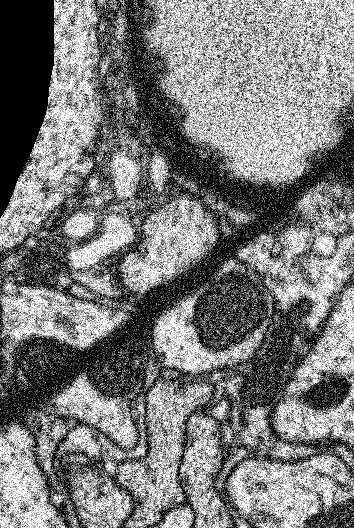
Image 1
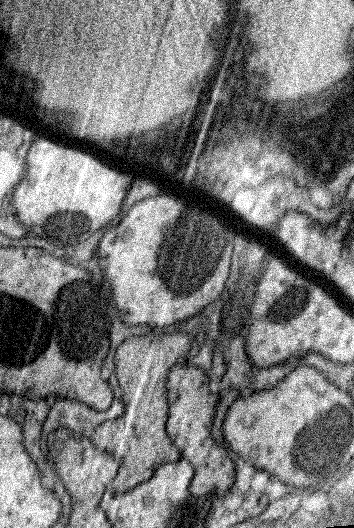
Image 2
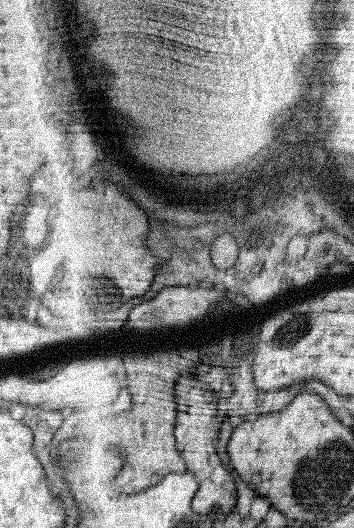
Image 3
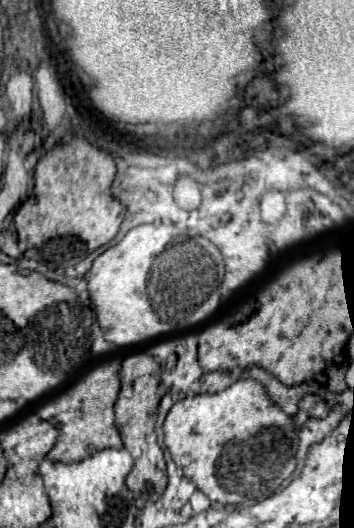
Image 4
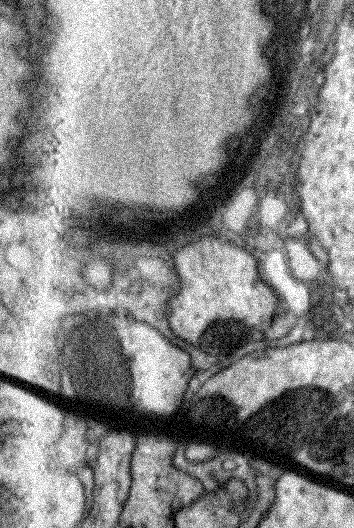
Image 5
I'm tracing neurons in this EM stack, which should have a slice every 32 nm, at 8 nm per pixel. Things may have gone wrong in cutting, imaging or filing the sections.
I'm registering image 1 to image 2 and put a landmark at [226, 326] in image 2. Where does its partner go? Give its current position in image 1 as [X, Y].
[249, 390]

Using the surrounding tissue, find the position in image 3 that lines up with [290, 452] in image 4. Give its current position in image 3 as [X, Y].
[353, 470]

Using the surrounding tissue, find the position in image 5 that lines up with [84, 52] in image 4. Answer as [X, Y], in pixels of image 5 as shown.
[206, 160]

